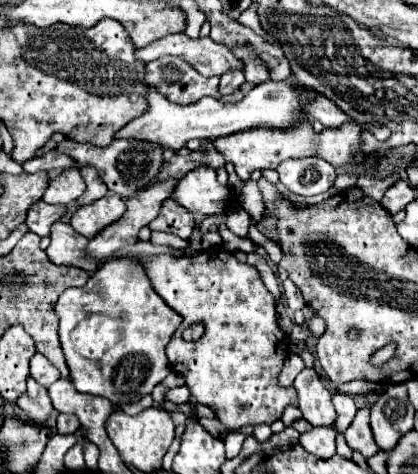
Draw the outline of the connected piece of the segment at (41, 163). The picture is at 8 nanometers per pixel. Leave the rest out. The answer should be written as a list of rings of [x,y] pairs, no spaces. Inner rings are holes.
[[[52,150],[52,152],[40,154],[40,156],[24,162],[22,168],[28,174],[34,174],[38,170],[70,170],[70,168],[74,168],[74,160],[70,160],[70,156],[66,156],[66,154]]]

